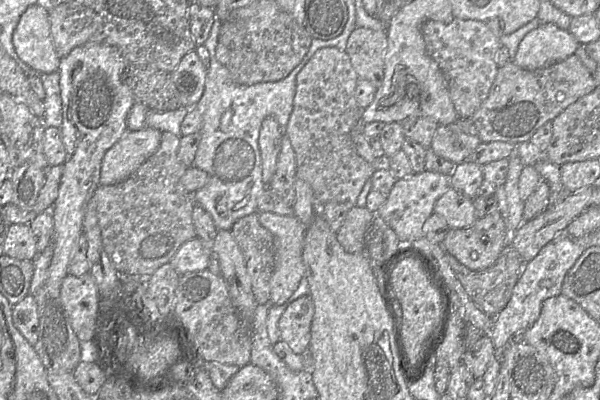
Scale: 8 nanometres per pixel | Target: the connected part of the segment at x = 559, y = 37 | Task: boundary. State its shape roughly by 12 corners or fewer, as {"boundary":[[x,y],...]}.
{"boundary":[[544,23],[524,36],[512,61],[534,70],[564,60],[580,45]]}

